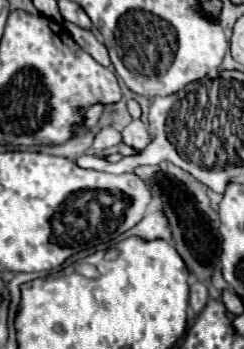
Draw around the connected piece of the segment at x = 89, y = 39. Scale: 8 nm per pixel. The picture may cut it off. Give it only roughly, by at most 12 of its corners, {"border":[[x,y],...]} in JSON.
{"border":[[74,23],[66,29],[74,41],[100,63],[110,67],[108,51],[94,31]]}

